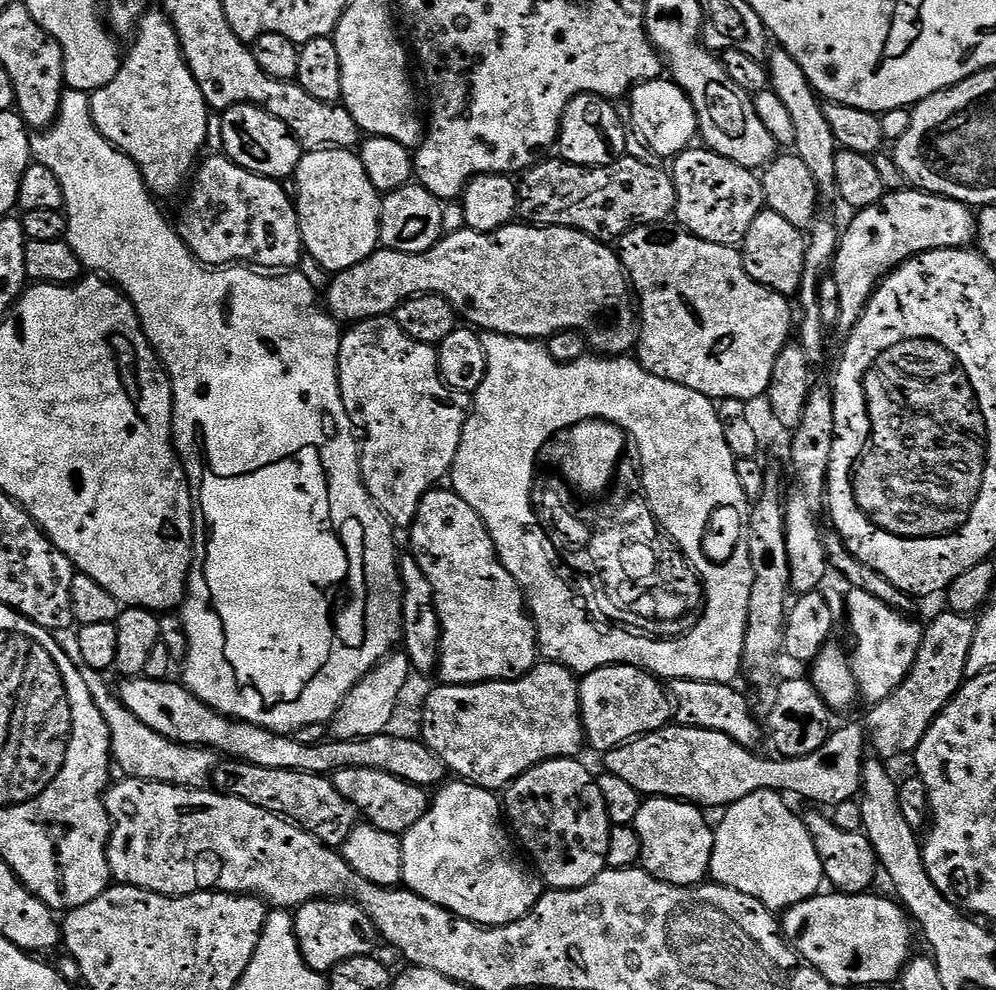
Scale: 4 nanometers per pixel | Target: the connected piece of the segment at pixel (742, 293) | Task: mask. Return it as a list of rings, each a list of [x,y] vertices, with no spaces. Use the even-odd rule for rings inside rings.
[[[641,226],[631,228],[625,236],[618,241],[618,255],[620,265],[628,274],[628,282],[638,301],[638,359],[640,365],[650,374],[658,378],[666,378],[670,382],[678,382],[682,386],[690,386],[690,390],[698,390],[698,394],[708,397],[713,402],[721,400],[743,400],[753,402],[767,393],[772,375],[776,369],[778,358],[784,347],[790,343],[791,334],[794,332],[794,316],[792,320],[792,308],[789,297],[778,294],[750,278],[746,274],[743,255],[735,247],[726,244],[715,244],[698,238],[693,232],[677,230],[669,226]]]

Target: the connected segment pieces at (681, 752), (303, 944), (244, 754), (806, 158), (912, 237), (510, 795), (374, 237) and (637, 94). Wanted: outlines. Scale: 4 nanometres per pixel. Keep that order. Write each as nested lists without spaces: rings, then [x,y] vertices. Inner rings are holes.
[[[669,726],[645,736],[639,736],[629,744],[623,744],[603,753],[602,760],[604,760],[603,767],[606,771],[615,774],[617,778],[622,778],[622,782],[627,782],[629,786],[634,786],[634,790],[638,790],[641,797],[669,796],[672,800],[686,800],[690,804],[703,806],[705,809],[727,809],[728,805],[755,792],[781,794],[793,792],[794,795],[809,800],[812,803],[809,805],[823,806],[828,809],[836,808],[847,800],[855,801],[862,791],[866,753],[864,753],[864,732],[860,728],[837,727],[828,737],[828,741],[818,750],[814,750],[814,754],[806,754],[798,758],[775,758],[776,760],[763,760],[762,757],[756,755],[760,754],[753,749],[738,746],[738,742],[734,742],[721,732],[705,728]]]
[[[347,898],[339,900],[311,900],[294,912],[294,930],[302,958],[310,970],[331,973],[342,962],[371,956],[381,943],[379,932],[374,922],[358,905]]]
[[[128,678],[124,685],[118,688],[118,697],[126,710],[134,714],[136,719],[160,734],[162,738],[174,741],[180,745],[192,745],[194,748],[211,750],[213,753],[225,752],[225,757],[236,762],[262,766],[266,770],[294,770],[305,772],[315,776],[328,776],[343,768],[365,768],[366,770],[382,770],[394,778],[402,778],[402,782],[410,782],[414,786],[425,790],[436,790],[449,779],[448,767],[430,750],[423,739],[411,740],[408,736],[392,736],[385,734],[374,738],[362,738],[361,740],[334,740],[329,739],[322,744],[303,744],[299,738],[280,732],[271,732],[268,728],[259,728],[257,724],[250,724],[245,720],[233,720],[230,716],[223,716],[218,710],[214,710],[206,702],[202,702],[189,688],[175,679],[146,680],[143,678]]]
[[[777,47],[769,55],[766,67],[770,91],[778,94],[778,99],[786,105],[786,111],[794,121],[794,142],[791,145],[794,155],[802,158],[802,162],[806,162],[806,167],[810,169],[810,174],[814,174],[814,182],[820,188],[821,193],[835,193],[834,162],[838,145],[834,138],[834,130],[830,130],[830,122],[826,122],[821,97],[812,87],[810,78],[806,78],[806,70],[802,70],[802,66],[798,66],[798,62],[794,62],[794,58],[785,48]]]
[[[919,190],[885,191],[874,206],[866,206],[855,213],[848,229],[840,232],[840,245],[836,247],[834,279],[838,282],[838,322],[841,333],[852,331],[876,285],[890,275],[895,268],[923,252],[968,248],[976,236],[977,213],[969,205],[954,198],[935,196],[932,192]]]
[[[576,758],[542,762],[526,770],[526,774],[509,784],[502,796],[506,820],[519,847],[526,853],[527,859],[534,865],[545,885],[549,889],[562,892],[586,886],[594,882],[598,874],[605,872],[608,868],[606,850],[610,850],[610,830],[614,827],[606,814],[606,802],[602,802],[599,779],[594,772],[592,776],[591,770],[586,765],[579,764],[580,762]]]
[[[319,148],[317,152],[305,151],[300,157],[294,177],[294,203],[300,219],[300,233],[304,239],[305,253],[313,256],[328,274],[346,270],[350,266],[358,266],[371,252],[377,251],[380,244],[380,202],[381,193],[366,178],[366,170],[362,170],[362,162],[355,151],[347,148]]]
[[[661,78],[637,84],[630,93],[631,100],[632,124],[640,131],[641,138],[648,143],[645,144],[647,151],[652,152],[658,158],[664,158],[664,156],[675,158],[681,152],[687,152],[693,147],[700,123],[690,98],[676,85],[675,80]]]

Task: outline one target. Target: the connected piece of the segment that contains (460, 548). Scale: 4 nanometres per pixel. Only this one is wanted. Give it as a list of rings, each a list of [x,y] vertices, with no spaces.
[[[437,486],[422,498],[410,535],[410,555],[422,566],[422,574],[434,586],[438,618],[442,626],[439,679],[446,684],[488,684],[492,680],[517,680],[538,663],[536,624],[529,613],[524,592],[514,582],[510,570],[502,566],[494,542],[474,506],[451,487]]]

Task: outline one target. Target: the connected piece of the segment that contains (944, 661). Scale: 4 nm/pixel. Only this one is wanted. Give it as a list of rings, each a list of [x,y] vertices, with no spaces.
[[[944,610],[941,616],[933,618],[932,625],[924,628],[924,637],[910,674],[900,683],[898,690],[894,690],[894,694],[867,709],[864,728],[876,747],[877,757],[892,762],[895,756],[915,753],[922,738],[926,738],[926,730],[930,730],[938,714],[964,685],[966,662],[970,658],[970,646],[974,646],[975,633],[976,620],[972,616],[959,616],[951,610]]]

